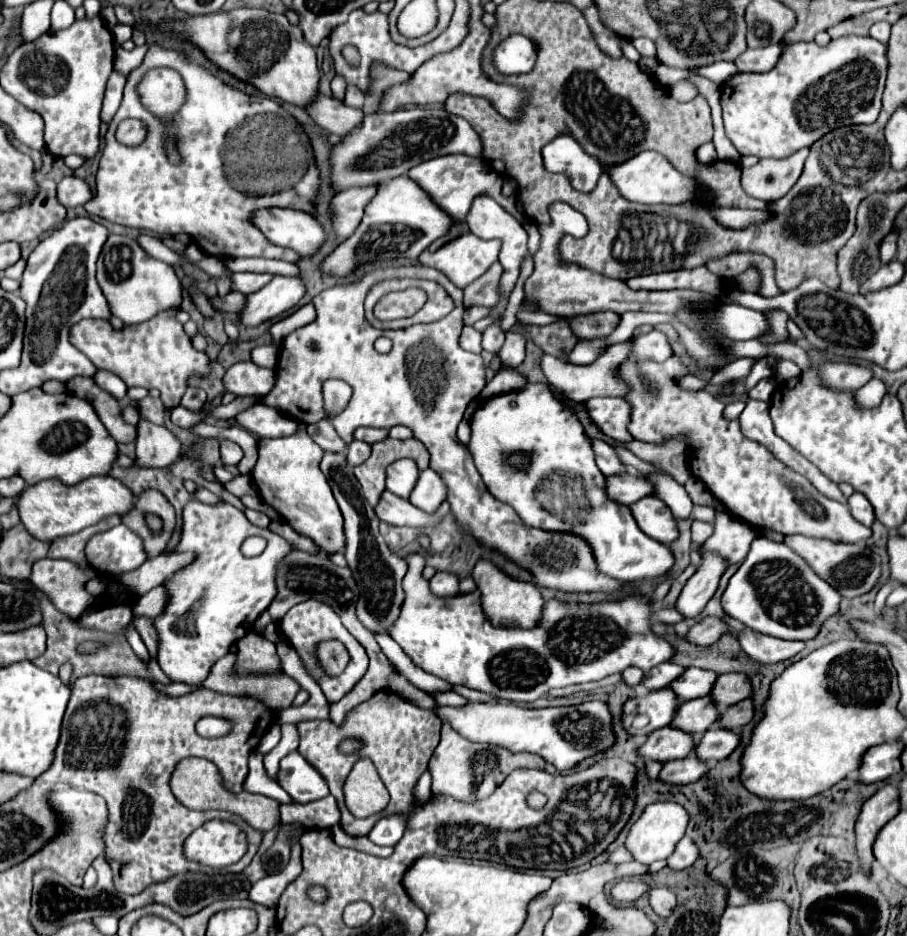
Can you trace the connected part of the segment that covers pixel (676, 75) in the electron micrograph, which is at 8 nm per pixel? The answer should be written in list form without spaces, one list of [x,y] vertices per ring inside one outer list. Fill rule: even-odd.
[[[659,65],[659,69],[655,71],[655,79],[657,79],[661,85],[665,85],[665,87],[669,87],[669,85],[673,85],[673,83],[677,83],[679,79],[685,79],[685,77],[689,77],[689,71],[675,69],[675,67],[667,67],[667,65]]]

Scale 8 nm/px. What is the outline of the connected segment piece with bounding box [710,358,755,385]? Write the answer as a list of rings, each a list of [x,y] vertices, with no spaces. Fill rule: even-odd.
[[[753,358],[737,359],[716,372],[710,383],[719,385],[730,381],[742,380],[747,377],[754,364],[755,359]]]

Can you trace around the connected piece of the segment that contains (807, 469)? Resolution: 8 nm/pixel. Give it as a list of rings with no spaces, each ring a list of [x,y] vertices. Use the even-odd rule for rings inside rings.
[[[749,399],[747,407],[743,409],[743,413],[739,417],[739,421],[741,421],[741,431],[743,431],[745,437],[765,445],[775,457],[779,457],[783,463],[787,463],[797,473],[807,477],[815,485],[815,489],[819,493],[823,493],[825,497],[831,497],[839,503],[847,503],[847,497],[839,491],[839,487],[829,477],[825,477],[811,461],[807,461],[789,443],[785,443],[781,437],[775,435],[773,423],[771,423],[771,417],[769,417],[769,405],[765,401]]]

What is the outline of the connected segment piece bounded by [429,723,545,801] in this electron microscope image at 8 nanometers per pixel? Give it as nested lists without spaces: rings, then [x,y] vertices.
[[[443,723],[441,727],[441,741],[429,761],[429,769],[433,775],[433,795],[445,793],[451,797],[461,797],[463,801],[477,801],[489,797],[497,785],[517,767],[529,769],[543,769],[545,761],[535,753],[511,753],[503,747],[489,745],[489,743],[473,743],[455,733],[451,725]]]

